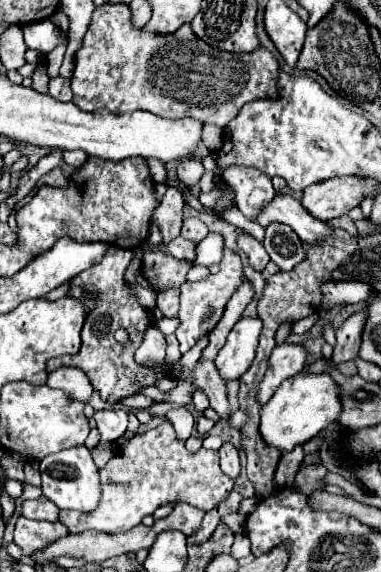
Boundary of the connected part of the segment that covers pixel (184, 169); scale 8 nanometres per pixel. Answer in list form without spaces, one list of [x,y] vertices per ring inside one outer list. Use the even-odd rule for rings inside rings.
[[[188,159],[178,165],[178,177],[186,187],[198,185],[202,175],[204,175],[204,167],[202,167],[200,159]]]

